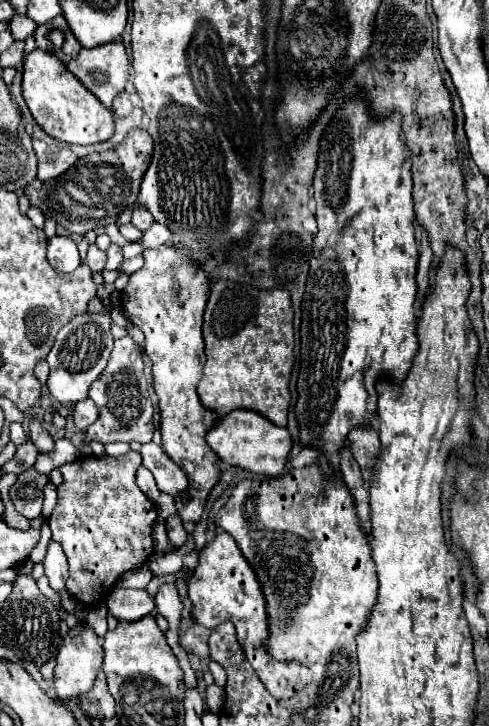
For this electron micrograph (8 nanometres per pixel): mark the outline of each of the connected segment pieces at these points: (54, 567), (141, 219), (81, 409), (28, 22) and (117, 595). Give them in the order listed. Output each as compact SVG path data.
M54 540L48 544L48 552L44 558L44 572L50 580L50 588L54 592L64 592L66 590L66 580L68 580L68 562L62 552L62 546Z
M136 206L134 208L134 214L132 214L132 224L138 228L138 230L142 230L142 232L146 232L150 226L152 226L152 216L148 214L148 210L144 210L142 206Z
M86 398L84 402L78 402L78 404L74 406L74 414L72 414L72 418L74 418L76 428L88 428L88 426L94 424L96 418L98 418L96 404L94 404L90 398Z
M16 14L12 20L10 20L10 32L12 32L12 38L14 40L24 40L26 36L30 36L32 32L36 30L36 22L28 16L20 16Z
M118 586L112 590L106 606L118 620L134 622L154 610L154 598L146 590L126 590Z

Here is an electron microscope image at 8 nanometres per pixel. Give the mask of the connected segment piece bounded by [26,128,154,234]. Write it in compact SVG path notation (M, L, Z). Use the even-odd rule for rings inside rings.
M134 128L116 148L86 156L84 160L80 158L72 170L52 182L44 182L40 190L26 186L30 204L40 208L44 216L50 216L62 224L70 234L86 234L96 226L112 224L126 208L134 206L144 170L148 170L148 162L152 160L152 146L154 142L146 130Z

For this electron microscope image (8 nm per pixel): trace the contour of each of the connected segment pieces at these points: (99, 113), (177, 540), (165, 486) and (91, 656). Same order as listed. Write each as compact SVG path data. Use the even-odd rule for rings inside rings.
M32 50L24 56L24 72L22 72L22 96L40 124L40 128L56 140L68 144L98 144L112 136L114 118L108 108L104 108L88 90L74 78L66 66L46 54L44 50Z
M172 514L166 518L166 532L168 532L168 542L174 550L178 550L188 542L188 530L178 514Z
M154 442L144 444L140 454L142 454L142 464L154 474L156 484L162 492L168 492L170 496L178 496L186 490L188 486L186 474L180 470L180 466L176 466L176 462L172 462L166 456L166 452L158 444Z
M78 624L70 628L66 634L58 656L56 656L56 670L54 670L54 688L58 692L60 700L66 700L70 696L80 696L88 692L94 686L94 678L102 666L102 644L96 632L88 624Z

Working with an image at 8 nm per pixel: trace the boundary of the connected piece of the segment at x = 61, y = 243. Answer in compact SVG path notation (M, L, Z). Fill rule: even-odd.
M54 236L48 240L48 262L58 272L74 272L82 260L78 246L70 236Z

